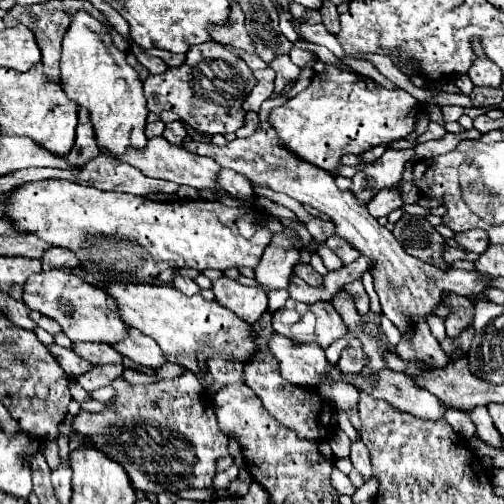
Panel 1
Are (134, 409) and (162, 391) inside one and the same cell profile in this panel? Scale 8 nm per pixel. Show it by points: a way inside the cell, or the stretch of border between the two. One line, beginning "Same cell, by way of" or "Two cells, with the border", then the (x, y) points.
Same cell, by way of (136, 400)

